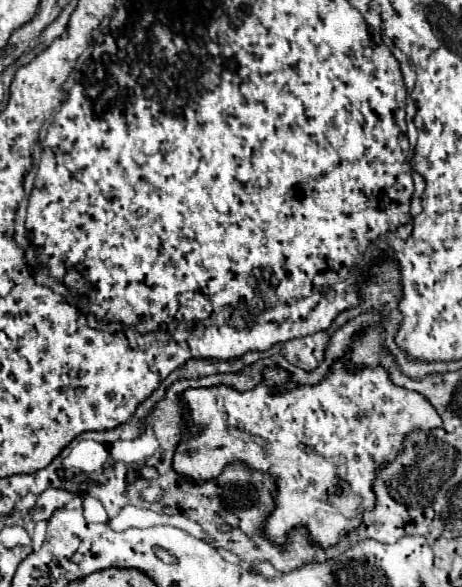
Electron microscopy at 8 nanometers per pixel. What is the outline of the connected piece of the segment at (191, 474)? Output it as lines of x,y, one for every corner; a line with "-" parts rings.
335,359
325,379
315,385
295,385
289,391
283,391
283,385
291,379
291,373
279,365
267,367
263,371
261,383
249,391
239,391
231,385
215,387
197,387
185,389
179,395
181,407
187,409
183,417
185,429
199,431
199,435
183,435
181,443
175,447
173,471
181,473
187,481
203,485
219,477
229,463
247,463
249,469
273,475
277,483
275,491
275,509
269,513
263,535
285,547
289,543
289,533
295,527
305,527
309,531
309,541
321,549
337,545
345,533
359,529
365,511
375,509
375,491
373,483
377,481
377,471
383,465
397,459
403,451
407,435
415,429
437,429
443,425
441,415
421,393
397,387
383,365
347,369
343,359

